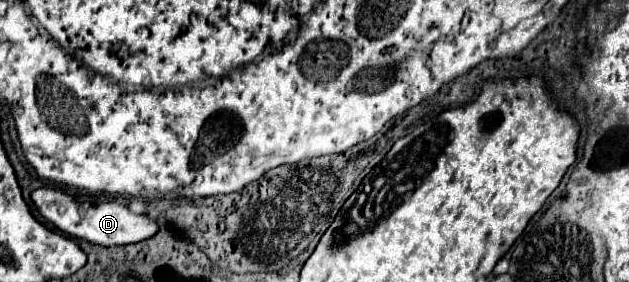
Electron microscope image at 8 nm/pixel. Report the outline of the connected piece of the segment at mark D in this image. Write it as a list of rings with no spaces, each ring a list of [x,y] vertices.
[[[40,187],[36,191],[32,191],[32,201],[38,209],[38,213],[52,223],[60,233],[70,235],[70,237],[78,237],[78,239],[86,239],[94,245],[128,245],[128,243],[136,243],[136,241],[144,241],[148,237],[152,237],[158,231],[156,221],[148,219],[146,215],[136,215],[132,211],[128,211],[128,207],[120,205],[120,203],[82,203],[76,201],[74,197],[66,195],[64,191],[58,191],[54,187]]]

